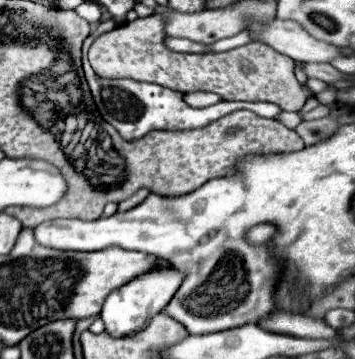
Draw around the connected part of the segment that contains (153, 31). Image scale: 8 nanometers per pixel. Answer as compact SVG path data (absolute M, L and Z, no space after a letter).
M160 16L138 18L116 26L112 32L94 40L88 50L88 60L94 72L102 78L130 78L154 82L178 92L214 92L222 100L266 100L278 104L286 112L300 112L310 92L294 78L294 60L278 54L266 44L250 42L240 48L218 54L178 54L164 46L164 20Z

